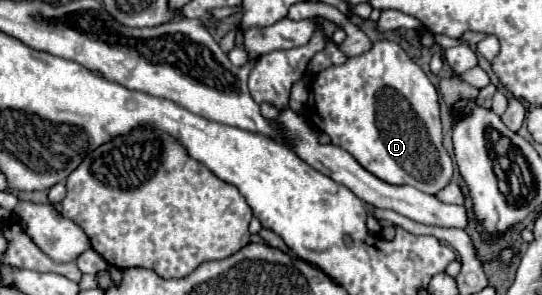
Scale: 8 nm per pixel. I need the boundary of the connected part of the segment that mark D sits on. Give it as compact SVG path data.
M374 41L370 51L348 57L346 63L320 71L314 77L308 99L310 103L306 105L306 113L310 113L310 123L314 123L318 131L326 131L334 145L348 151L366 171L378 179L392 185L412 185L430 195L448 185L452 177L452 159L442 145L436 87L398 43Z

